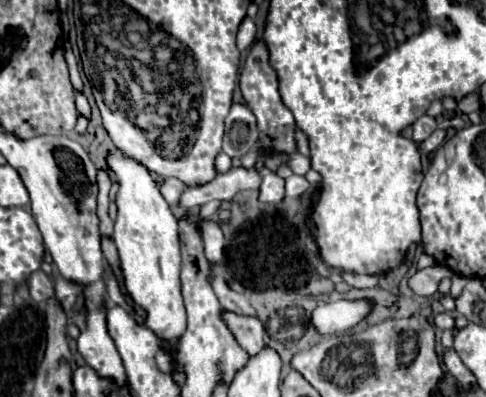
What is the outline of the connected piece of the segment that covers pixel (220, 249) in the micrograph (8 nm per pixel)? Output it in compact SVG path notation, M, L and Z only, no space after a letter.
M204 221L200 229L202 229L202 237L204 237L206 257L212 263L220 263L220 259L224 259L224 235L222 235L220 225L214 221Z

